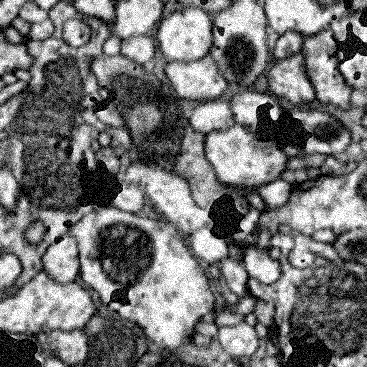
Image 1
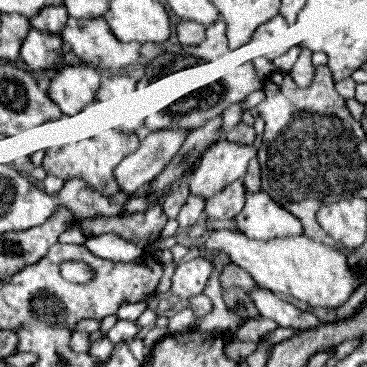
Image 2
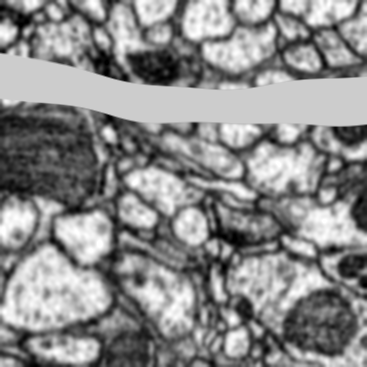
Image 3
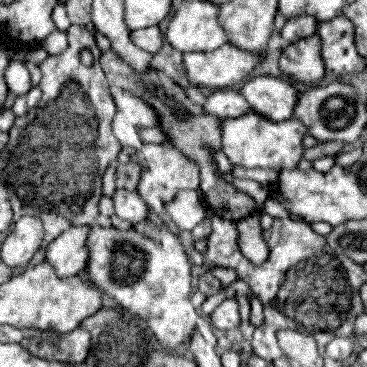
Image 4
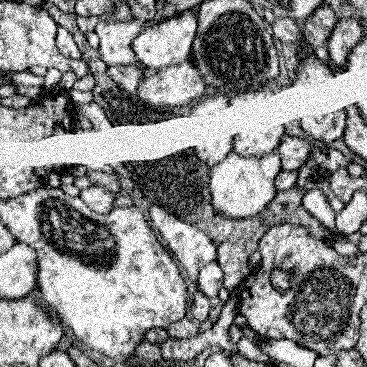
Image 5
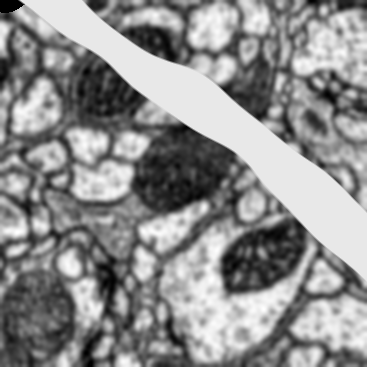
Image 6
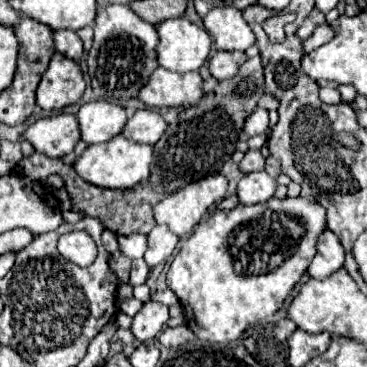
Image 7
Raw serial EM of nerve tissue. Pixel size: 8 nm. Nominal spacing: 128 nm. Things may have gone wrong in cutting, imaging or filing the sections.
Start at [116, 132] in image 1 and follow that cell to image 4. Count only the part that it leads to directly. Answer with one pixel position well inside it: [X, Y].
[155, 135]

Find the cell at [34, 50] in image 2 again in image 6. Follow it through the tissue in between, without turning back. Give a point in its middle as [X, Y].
[39, 107]

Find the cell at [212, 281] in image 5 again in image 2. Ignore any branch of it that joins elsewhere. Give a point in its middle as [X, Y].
[189, 211]

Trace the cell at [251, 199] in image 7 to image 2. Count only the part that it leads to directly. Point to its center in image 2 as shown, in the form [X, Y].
[227, 204]

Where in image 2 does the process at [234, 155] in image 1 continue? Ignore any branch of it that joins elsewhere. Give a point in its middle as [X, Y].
[93, 159]

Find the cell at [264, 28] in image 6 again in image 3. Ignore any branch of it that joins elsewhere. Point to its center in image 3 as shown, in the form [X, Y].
[156, 1]

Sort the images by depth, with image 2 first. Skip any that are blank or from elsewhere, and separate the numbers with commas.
2, 3, 4, 1, 7, 6, 5

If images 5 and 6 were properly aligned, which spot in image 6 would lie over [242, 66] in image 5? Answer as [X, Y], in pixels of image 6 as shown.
[105, 106]

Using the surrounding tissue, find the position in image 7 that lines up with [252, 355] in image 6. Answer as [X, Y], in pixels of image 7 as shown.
[269, 340]

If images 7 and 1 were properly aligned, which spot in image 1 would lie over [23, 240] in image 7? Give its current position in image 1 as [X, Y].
[328, 234]

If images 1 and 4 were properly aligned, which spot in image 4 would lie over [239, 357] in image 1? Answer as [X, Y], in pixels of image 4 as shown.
[219, 334]

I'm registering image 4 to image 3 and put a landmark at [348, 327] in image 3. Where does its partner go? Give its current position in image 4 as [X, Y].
[341, 298]

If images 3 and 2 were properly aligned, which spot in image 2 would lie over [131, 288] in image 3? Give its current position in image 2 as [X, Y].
[236, 262]

